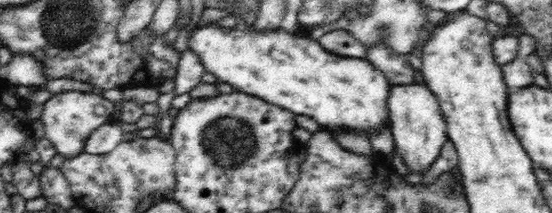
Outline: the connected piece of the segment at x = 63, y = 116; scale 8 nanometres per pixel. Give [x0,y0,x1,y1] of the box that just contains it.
[41,91,115,160]

